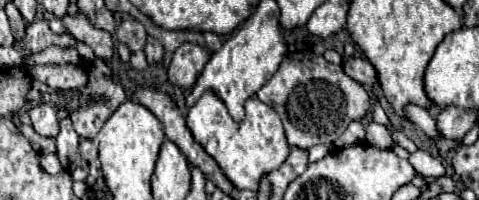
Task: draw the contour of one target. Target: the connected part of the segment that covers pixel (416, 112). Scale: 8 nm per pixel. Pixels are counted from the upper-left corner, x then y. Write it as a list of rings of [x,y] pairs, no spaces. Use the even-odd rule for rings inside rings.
[[[406,104],[404,116],[406,116],[410,122],[418,124],[430,138],[438,138],[438,134],[436,134],[436,122],[434,122],[434,118],[428,114],[426,108],[416,106],[416,104]]]

